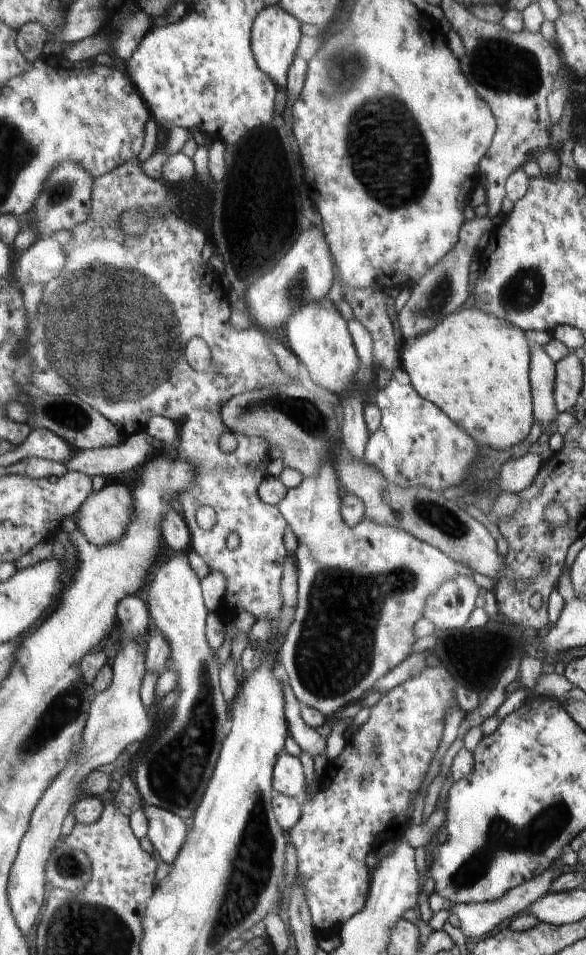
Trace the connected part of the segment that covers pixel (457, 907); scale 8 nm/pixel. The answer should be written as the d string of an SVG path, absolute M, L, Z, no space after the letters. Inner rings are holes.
M550 866L550 868L544 870L542 874L530 878L528 882L522 882L520 886L516 886L516 888L512 888L512 890L508 890L508 892L506 892L502 898L498 898L498 900L480 902L480 904L452 904L452 906L450 906L450 912L458 916L460 920L459 929L462 935L467 936L467 938L480 938L482 934L492 932L492 930L494 930L500 922L506 920L506 918L512 918L512 916L518 915L522 910L526 910L530 904L534 904L536 900L542 898L542 896L548 893L552 882L554 882L560 874L560 870L558 870L556 866Z

